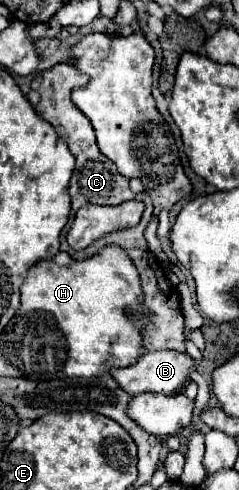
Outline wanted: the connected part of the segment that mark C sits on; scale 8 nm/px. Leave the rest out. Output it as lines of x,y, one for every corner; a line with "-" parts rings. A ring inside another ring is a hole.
58,63
52,69
38,73
32,81
32,89
38,91
42,97
42,101
36,107
36,113
54,127
58,137
68,145
68,149
76,157
74,177
70,179
72,209
80,209
82,205
88,205
88,203
122,203
138,197
136,193
130,191
128,179
116,171
116,165
100,153
92,123
84,113
80,113
78,107
74,107
74,101
70,99
70,93
76,87
84,87
88,81
90,77
80,73
72,63

